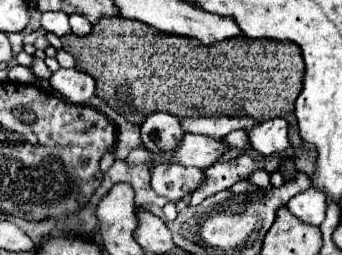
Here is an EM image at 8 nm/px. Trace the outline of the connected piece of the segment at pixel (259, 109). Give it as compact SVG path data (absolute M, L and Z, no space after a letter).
M102 16L92 26L92 32L88 36L66 34L60 40L62 48L76 58L76 68L96 80L96 94L134 124L142 124L144 116L158 110L174 116L204 116L204 110L214 116L252 116L256 120L270 120L280 116L290 122L290 144L296 150L296 156L304 154L304 166L296 168L306 170L306 158L316 158L316 152L302 152L302 138L298 134L298 124L294 116L294 102L302 92L304 78L304 58L300 46L294 42L280 42L268 38L252 40L238 36L206 46L200 44L200 40L196 38L164 34L152 26L122 16Z

